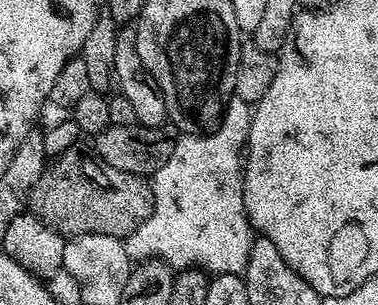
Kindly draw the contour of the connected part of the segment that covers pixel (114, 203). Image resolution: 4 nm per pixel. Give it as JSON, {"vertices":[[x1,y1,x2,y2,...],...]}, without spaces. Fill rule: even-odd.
{"vertices":[[74,148,56,155,46,165,29,194,28,209,66,239,98,234,124,240,147,221,153,205,153,187,142,175,111,168]]}

